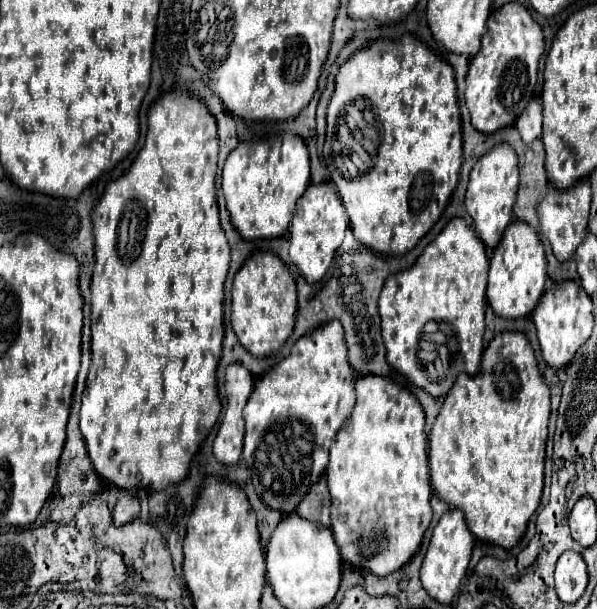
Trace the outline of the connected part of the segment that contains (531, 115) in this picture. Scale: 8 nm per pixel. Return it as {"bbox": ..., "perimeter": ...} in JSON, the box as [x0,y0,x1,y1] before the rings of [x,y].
{"bbox":[516,100,542,142],"perimeter":[[[532,100],[522,116],[516,120],[516,128],[524,142],[534,142],[542,134],[542,106],[538,100]]]}

